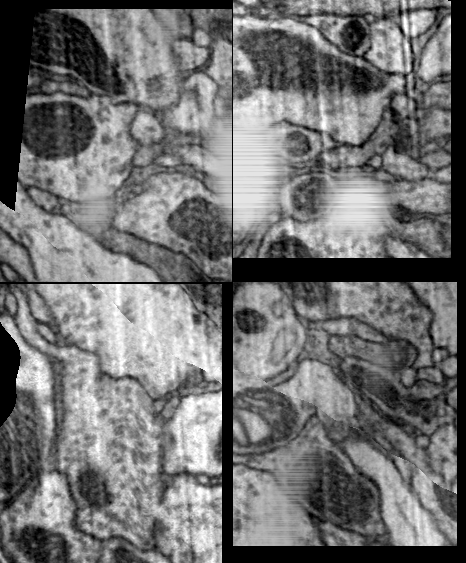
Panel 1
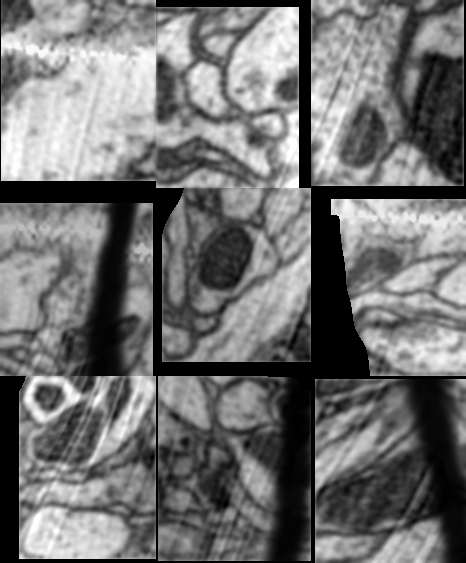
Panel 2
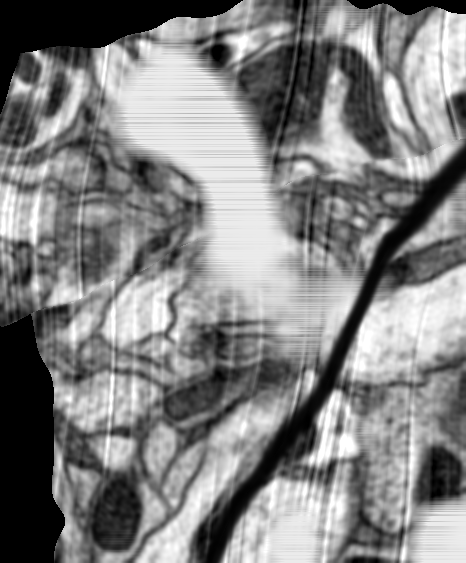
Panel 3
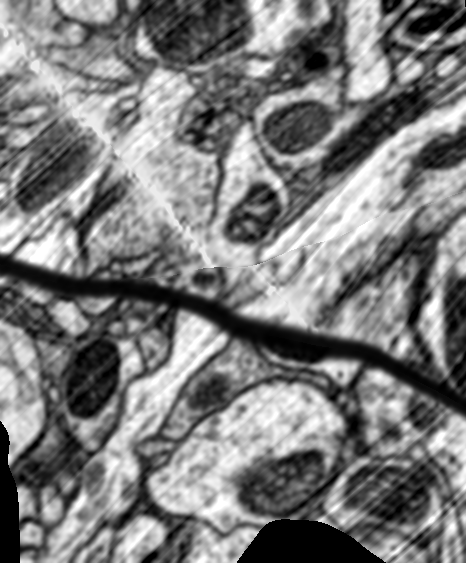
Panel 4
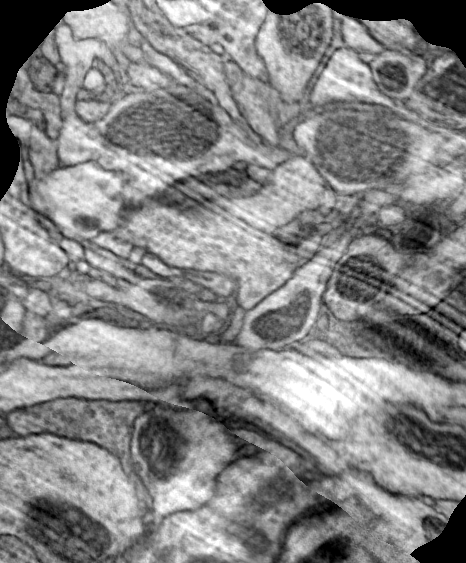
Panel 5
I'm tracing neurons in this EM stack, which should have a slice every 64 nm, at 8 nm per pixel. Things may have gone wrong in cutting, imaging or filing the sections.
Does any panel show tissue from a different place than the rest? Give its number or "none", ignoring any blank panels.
none

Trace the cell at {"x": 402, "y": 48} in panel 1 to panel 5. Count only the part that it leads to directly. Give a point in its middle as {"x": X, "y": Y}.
{"x": 348, "y": 77}

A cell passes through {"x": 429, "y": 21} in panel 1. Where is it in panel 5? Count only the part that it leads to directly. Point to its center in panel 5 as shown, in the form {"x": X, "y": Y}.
{"x": 358, "y": 38}

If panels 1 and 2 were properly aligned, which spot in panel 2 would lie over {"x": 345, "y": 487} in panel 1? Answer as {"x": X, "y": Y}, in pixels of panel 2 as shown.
{"x": 370, "y": 490}

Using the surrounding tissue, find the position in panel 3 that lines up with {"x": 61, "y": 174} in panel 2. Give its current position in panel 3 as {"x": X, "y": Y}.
{"x": 415, "y": 357}

